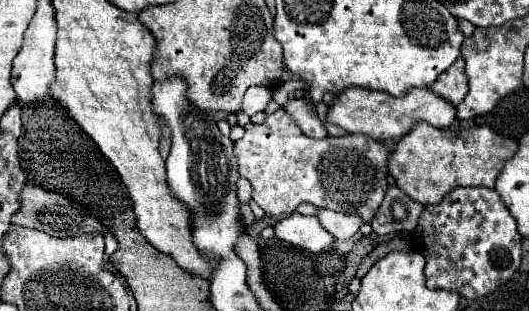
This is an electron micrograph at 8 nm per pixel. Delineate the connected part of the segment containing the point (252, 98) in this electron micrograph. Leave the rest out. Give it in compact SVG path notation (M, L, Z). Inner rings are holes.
M250 86L244 94L244 108L242 112L252 116L256 112L262 112L266 110L268 102L272 100L274 96L274 88L272 86Z

